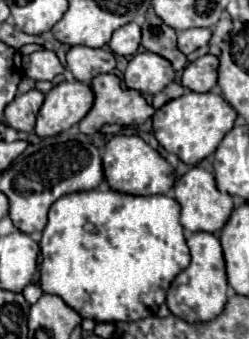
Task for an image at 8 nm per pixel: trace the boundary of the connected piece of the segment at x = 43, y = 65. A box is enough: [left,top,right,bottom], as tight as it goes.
[24,50,64,80]

